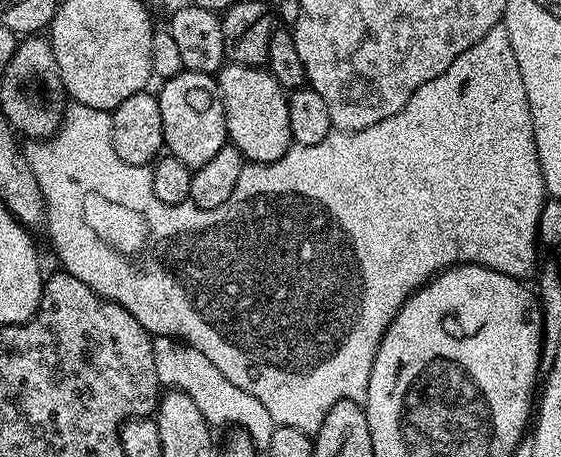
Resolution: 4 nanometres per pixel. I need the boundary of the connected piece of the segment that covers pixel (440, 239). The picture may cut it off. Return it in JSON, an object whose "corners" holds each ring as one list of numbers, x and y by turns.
{"corners":[[502,24,494,25,489,31,489,35,485,35,485,39,473,43,473,47,469,47,469,51,457,55,457,59,453,59,453,63,445,71,441,71,441,75,437,75,437,79,429,79,429,83,417,87,417,91,413,91,409,103,405,103,405,107,401,111,389,115,389,119,381,119,381,123,373,123,373,127,365,127,356,133,333,131,325,139,321,139,321,143,313,143,312,145,292,144,291,150,286,155,268,165,244,164,241,176,237,179,237,187,233,187,233,195,229,195,229,199,225,199,225,203,221,203,221,207,202,209,190,203,186,205,161,203,161,199,157,199,157,195,153,195,151,165,134,165,133,163,125,163,125,159,117,159,117,151,113,151,113,139,111,138,111,114,106,109,94,109,74,103,68,104,63,111,63,121,59,124,59,130,53,136,46,139,31,139,26,144,25,156,33,173,33,179,37,181,37,187,40,188,40,193,43,196,45,230,47,229,47,237,51,240,51,245,55,248,60,263,63,264,60,266,66,272,72,273,77,279,81,279,81,283,88,285,97,295,125,307,125,311,129,311,129,315,133,315,133,319,137,319,137,323,141,323,141,327,145,327,147,333,155,337,176,337,178,341,186,341,187,344,197,347,197,351,201,351,201,355,205,355,205,359,209,359,209,363,213,363,213,367,217,367,217,371,221,371,221,375,225,375,225,379,229,379,229,383,241,387,241,391,252,393,264,405,265,411,269,411,269,415,275,420,276,425,297,427,297,431,305,431,312,435,318,433,321,423,327,412,333,407,333,403,338,401,362,402,366,398,369,377,373,371,373,361,377,355,377,347,381,343,385,331,390,327,391,320,395,318,399,308,407,302,408,297,416,289,426,285,435,274,442,273,444,269,450,269,452,265,469,264,489,267,493,271,501,271,501,275,527,279,531,272,531,276,536,272,537,262,540,260,538,220,541,219,542,207,545,202,543,176,537,155,537,143,533,139,533,119,529,111,529,99,525,95,525,83,521,79,521,67,517,67,517,55,513,55,513,47,509,43,509,31,504,29]]}

